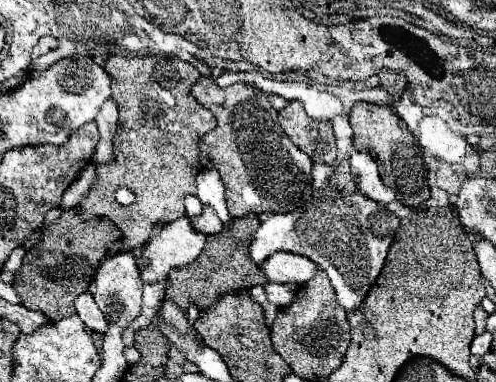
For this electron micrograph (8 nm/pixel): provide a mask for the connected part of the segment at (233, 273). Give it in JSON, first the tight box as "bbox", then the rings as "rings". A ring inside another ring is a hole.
{"bbox":[165,217,259,313],"rings":[[[247,217],[245,219],[245,229],[249,233],[243,235],[243,227],[239,227],[239,219],[235,219],[233,223],[233,231],[231,229],[223,229],[217,235],[209,235],[207,239],[207,247],[203,249],[203,255],[199,255],[199,259],[191,265],[191,267],[179,267],[175,271],[171,271],[171,275],[167,277],[167,289],[165,289],[165,297],[169,301],[173,301],[183,313],[187,313],[189,305],[193,303],[199,313],[203,313],[207,307],[211,307],[213,303],[217,303],[219,295],[231,295],[235,291],[245,291],[251,289],[253,285],[249,285],[247,281],[243,283],[243,279],[247,277],[249,271],[249,255],[247,255],[247,247],[253,239],[255,229],[259,227],[259,217]]]}

